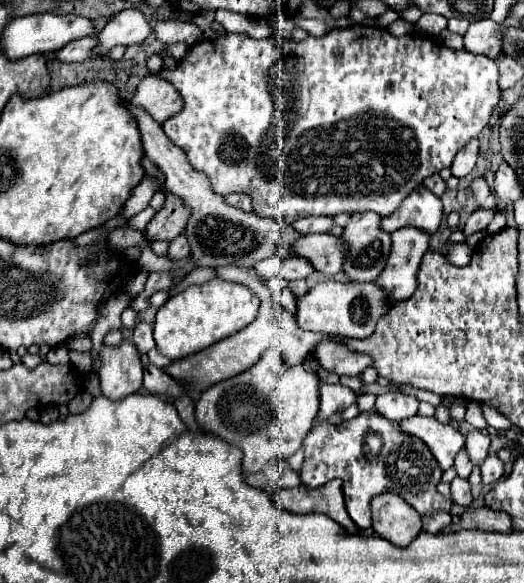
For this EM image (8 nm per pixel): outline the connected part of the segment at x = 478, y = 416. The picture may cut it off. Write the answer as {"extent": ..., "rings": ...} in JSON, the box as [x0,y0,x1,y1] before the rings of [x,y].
{"extent":[464,403,488,430],"rings":[[[475,403],[467,406],[464,420],[479,430],[484,430],[488,426],[480,406]]]}

